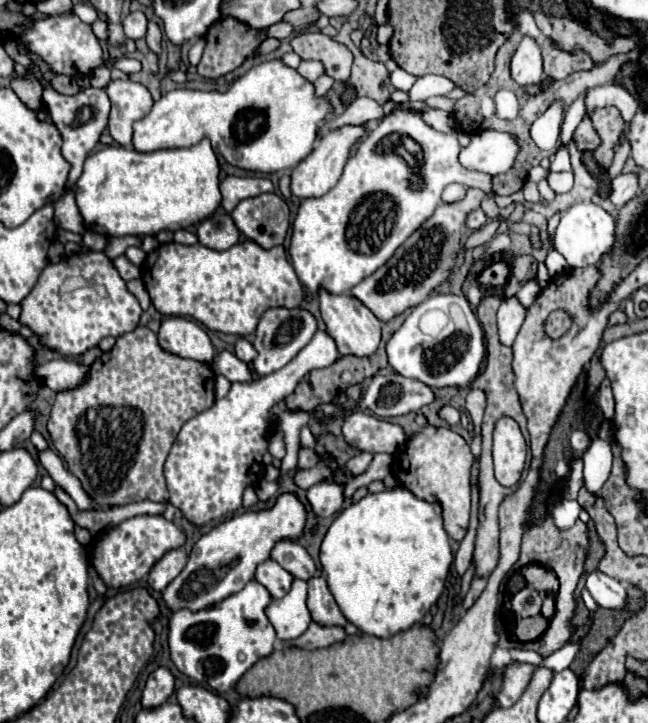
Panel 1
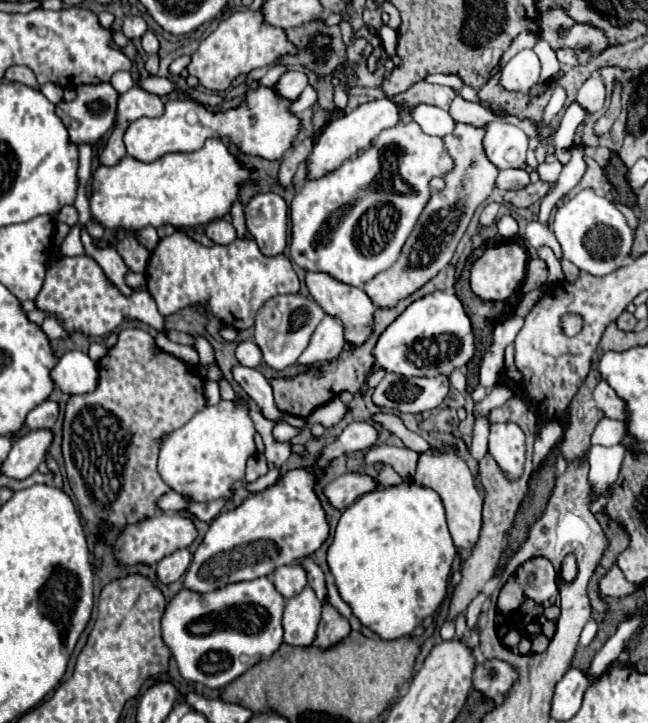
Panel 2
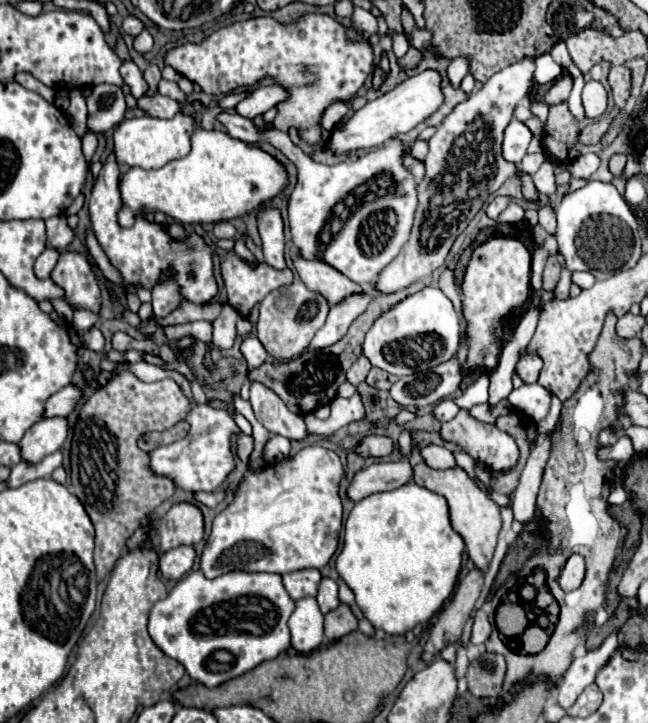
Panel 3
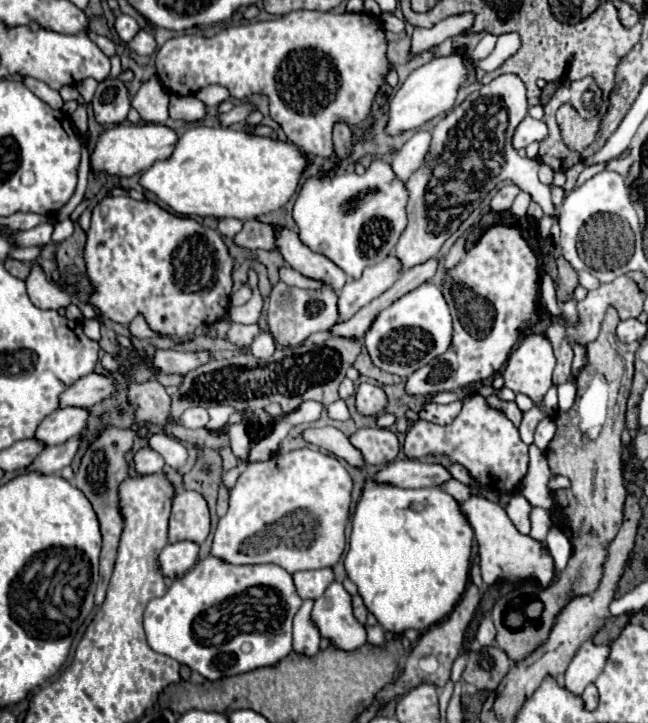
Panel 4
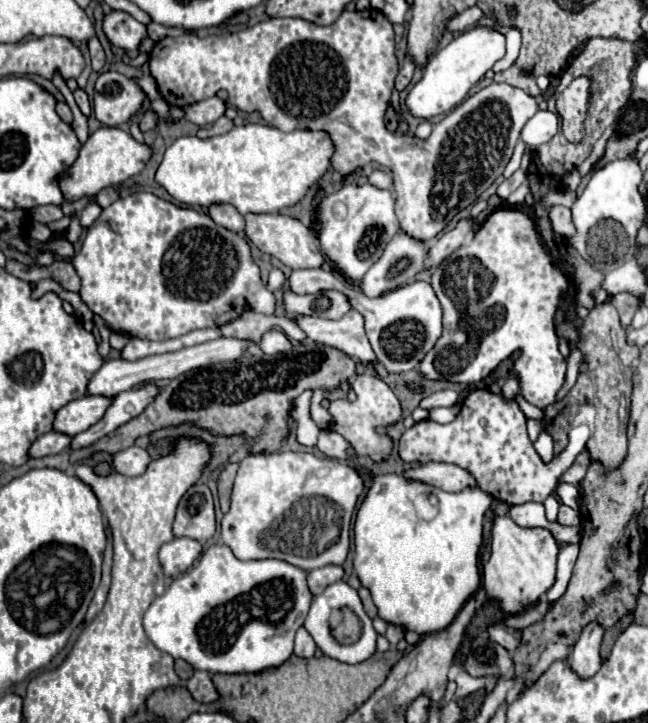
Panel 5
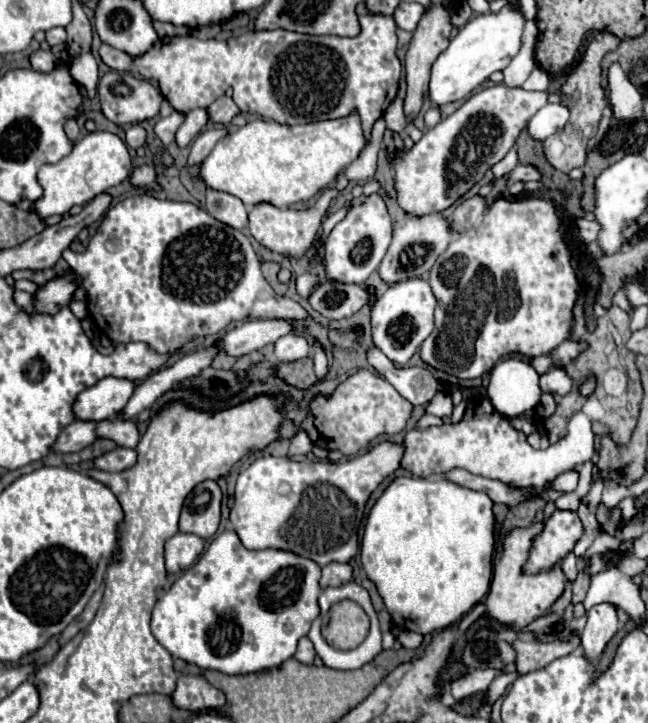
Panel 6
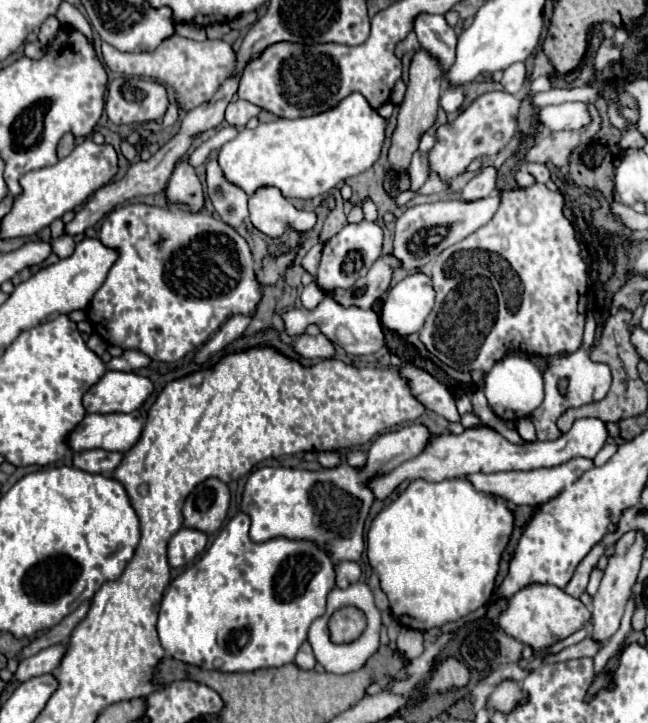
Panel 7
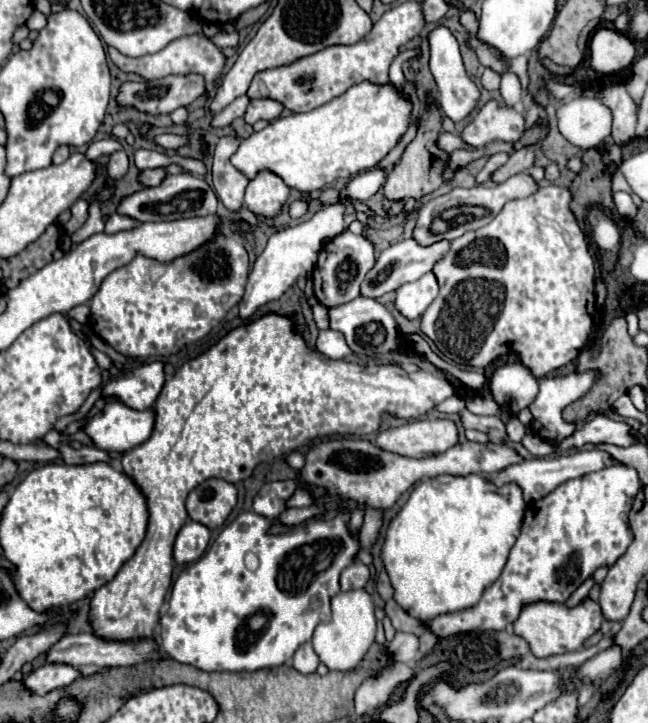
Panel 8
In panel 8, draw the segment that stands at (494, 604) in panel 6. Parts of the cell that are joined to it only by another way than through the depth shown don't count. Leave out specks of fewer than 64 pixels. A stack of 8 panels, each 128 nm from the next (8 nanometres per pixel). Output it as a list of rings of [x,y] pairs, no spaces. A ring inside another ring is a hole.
[[[588,598],[574,608],[568,608],[566,604],[558,604],[558,602],[540,600],[526,604],[520,616],[516,618],[516,622],[512,624],[512,628],[518,636],[522,636],[530,644],[530,650],[536,658],[548,658],[554,654],[566,654],[578,650],[584,644],[584,640],[590,638],[600,628],[602,620],[604,618],[598,602],[592,602]]]

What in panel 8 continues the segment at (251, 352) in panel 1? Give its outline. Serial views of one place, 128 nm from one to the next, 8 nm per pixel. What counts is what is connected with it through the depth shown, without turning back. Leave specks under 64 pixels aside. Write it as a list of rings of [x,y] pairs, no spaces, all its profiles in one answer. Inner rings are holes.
[[[320,330],[316,338],[316,350],[328,358],[346,358],[352,354],[344,336],[336,330]]]

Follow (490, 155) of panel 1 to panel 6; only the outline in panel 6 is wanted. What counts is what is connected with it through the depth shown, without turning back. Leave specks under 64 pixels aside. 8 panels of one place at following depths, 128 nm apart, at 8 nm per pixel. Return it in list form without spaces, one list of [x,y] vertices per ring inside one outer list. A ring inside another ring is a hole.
[[[546,104],[544,108],[540,108],[532,116],[532,120],[528,124],[528,134],[534,140],[546,140],[548,136],[552,136],[560,128],[564,128],[568,118],[570,118],[570,112],[564,106],[560,106],[560,104]]]

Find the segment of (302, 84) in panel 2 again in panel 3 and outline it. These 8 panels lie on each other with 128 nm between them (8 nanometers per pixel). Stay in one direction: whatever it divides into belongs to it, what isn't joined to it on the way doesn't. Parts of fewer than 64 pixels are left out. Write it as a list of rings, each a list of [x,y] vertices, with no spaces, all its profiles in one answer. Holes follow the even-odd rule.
[[[282,84],[260,86],[236,106],[236,112],[244,118],[254,118],[256,114],[264,114],[266,110],[282,104],[284,100],[288,100],[288,90]]]

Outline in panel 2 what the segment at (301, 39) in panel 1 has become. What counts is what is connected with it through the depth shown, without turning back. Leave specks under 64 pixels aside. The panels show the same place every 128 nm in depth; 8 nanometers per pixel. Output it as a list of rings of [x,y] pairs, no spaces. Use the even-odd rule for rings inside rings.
[[[332,76],[332,86],[334,86],[334,104],[336,104],[336,108],[344,110],[346,102],[348,102],[348,94],[346,94],[346,90],[344,90],[338,76]]]

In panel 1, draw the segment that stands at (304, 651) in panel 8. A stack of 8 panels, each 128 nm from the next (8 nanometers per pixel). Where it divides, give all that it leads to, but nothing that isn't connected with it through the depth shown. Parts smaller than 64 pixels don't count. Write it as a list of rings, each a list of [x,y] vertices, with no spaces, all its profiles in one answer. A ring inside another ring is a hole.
[[[294,578],[292,588],[282,598],[272,600],[264,612],[274,626],[278,640],[294,640],[304,634],[312,622],[306,608],[306,582]]]

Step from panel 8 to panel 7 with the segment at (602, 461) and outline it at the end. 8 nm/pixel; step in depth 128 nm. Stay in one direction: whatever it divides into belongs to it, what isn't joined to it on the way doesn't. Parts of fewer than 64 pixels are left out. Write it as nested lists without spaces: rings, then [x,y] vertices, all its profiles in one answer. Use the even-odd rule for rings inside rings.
[[[574,458],[566,464],[554,466],[554,468],[540,468],[540,470],[530,470],[530,472],[496,472],[496,474],[472,474],[466,476],[466,480],[478,490],[486,492],[492,496],[502,498],[508,504],[516,506],[540,506],[546,504],[548,500],[556,498],[564,488],[574,484],[586,470],[592,468],[592,460],[588,458]]]

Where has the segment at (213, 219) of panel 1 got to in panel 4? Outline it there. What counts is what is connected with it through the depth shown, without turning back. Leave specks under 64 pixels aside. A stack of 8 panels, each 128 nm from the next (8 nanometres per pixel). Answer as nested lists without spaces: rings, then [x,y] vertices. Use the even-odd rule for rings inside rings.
[[[222,218],[222,220],[218,220],[218,232],[220,232],[222,236],[232,238],[232,236],[236,236],[240,230],[242,230],[242,222],[236,220],[236,218]]]

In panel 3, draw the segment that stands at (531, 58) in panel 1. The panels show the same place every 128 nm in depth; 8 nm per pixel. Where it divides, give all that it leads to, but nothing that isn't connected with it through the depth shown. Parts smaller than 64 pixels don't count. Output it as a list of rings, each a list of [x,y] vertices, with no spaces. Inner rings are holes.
[[[518,60],[500,72],[496,72],[482,90],[468,96],[462,104],[454,108],[450,116],[438,126],[438,132],[430,138],[430,152],[426,156],[426,178],[418,184],[418,210],[412,226],[410,240],[404,244],[402,252],[396,260],[392,260],[376,278],[376,290],[380,294],[392,294],[402,288],[408,288],[412,282],[430,276],[436,268],[440,268],[446,262],[446,256],[454,244],[454,240],[464,232],[468,222],[476,216],[476,212],[482,208],[490,192],[496,192],[508,178],[516,174],[516,164],[506,162],[502,158],[500,146],[502,146],[502,132],[512,120],[514,106],[526,96],[530,84],[534,80],[534,60]]]

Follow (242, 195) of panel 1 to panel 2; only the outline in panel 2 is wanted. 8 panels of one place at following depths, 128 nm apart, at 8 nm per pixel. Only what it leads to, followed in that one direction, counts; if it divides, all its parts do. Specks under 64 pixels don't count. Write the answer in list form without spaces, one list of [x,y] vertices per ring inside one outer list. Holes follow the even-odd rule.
[[[240,200],[230,208],[230,216],[232,216],[232,224],[234,224],[234,228],[236,228],[236,232],[238,232],[238,236],[240,238],[244,238],[244,234],[246,234],[246,222],[244,222],[244,212],[242,212],[242,204],[240,204]]]

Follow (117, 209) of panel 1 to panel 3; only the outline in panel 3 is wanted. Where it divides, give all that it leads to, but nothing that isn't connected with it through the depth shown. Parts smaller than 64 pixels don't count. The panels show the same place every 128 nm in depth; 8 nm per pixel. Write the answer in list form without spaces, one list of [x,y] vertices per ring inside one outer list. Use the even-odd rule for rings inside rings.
[[[198,128],[192,134],[192,150],[180,160],[172,160],[158,170],[128,168],[120,174],[122,208],[118,224],[128,228],[136,214],[164,212],[180,224],[212,224],[244,216],[272,200],[288,184],[284,166],[264,150],[234,140],[224,132]]]

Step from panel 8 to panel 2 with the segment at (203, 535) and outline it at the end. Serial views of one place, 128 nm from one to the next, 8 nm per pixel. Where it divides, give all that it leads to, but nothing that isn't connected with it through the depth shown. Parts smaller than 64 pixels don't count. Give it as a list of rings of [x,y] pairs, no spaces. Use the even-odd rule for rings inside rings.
[[[182,548],[182,550],[176,550],[174,554],[166,556],[164,560],[160,560],[156,564],[156,576],[162,584],[170,584],[170,582],[176,582],[184,576],[184,572],[188,570],[190,566],[190,560],[192,560],[192,554]]]

